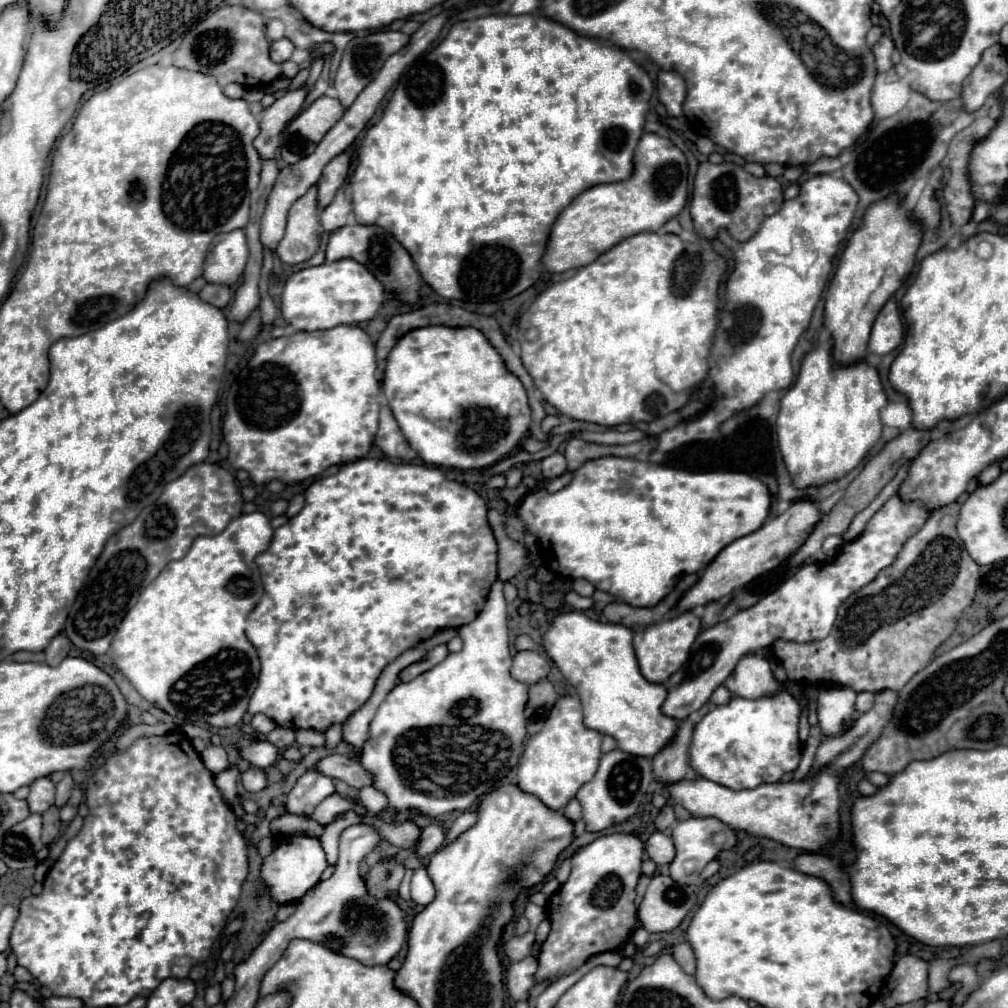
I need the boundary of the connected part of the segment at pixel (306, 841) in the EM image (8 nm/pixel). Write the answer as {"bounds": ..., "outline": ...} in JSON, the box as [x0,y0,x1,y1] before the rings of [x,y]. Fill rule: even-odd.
{"bounds":[262,835,328,903],"outline":[[[304,835],[286,837],[286,839],[280,839],[276,851],[264,859],[262,883],[270,891],[272,899],[276,899],[278,903],[296,903],[298,899],[304,897],[306,891],[310,891],[320,881],[326,867],[328,867],[328,861],[322,845],[318,845],[318,839],[304,837]]]}

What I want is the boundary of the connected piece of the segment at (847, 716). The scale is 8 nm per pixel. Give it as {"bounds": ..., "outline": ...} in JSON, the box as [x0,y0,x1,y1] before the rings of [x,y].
{"bounds":[816,687,856,737],"outline":[[[848,687],[822,689],[816,703],[824,737],[846,733],[846,729],[850,729],[856,719],[856,693]]]}

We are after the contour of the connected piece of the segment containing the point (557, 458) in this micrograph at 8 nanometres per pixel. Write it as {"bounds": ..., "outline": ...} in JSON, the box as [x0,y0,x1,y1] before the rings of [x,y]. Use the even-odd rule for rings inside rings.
{"bounds":[542,453,566,479],"outline":[[[554,453],[546,459],[542,459],[542,475],[544,479],[554,479],[560,477],[566,471],[566,459],[560,453]]]}

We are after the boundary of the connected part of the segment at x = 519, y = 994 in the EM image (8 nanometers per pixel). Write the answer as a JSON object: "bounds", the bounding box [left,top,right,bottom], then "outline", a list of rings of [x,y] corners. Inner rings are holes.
{"bounds":[506,957,538,1001],"outline":[[[528,957],[524,961],[510,963],[508,975],[506,975],[506,985],[508,985],[510,997],[514,1001],[532,999],[532,989],[536,987],[536,971],[538,971],[536,957]]]}

